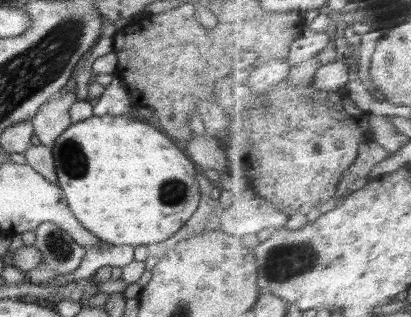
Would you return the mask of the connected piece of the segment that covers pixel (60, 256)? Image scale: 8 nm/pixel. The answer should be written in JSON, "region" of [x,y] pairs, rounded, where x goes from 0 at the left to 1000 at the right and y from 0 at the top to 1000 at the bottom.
{"region":[[[102,703],[88,726],[83,776],[100,798],[100,833],[61,861],[66,886],[117,896],[141,868],[180,855],[200,823],[207,782],[131,703]]]}

